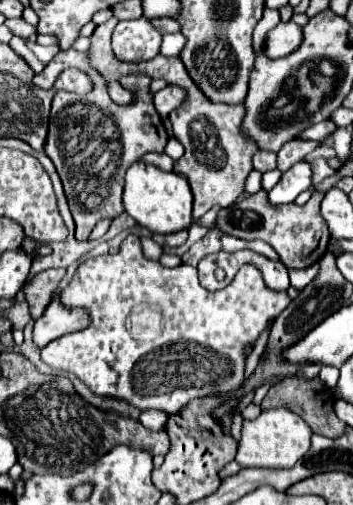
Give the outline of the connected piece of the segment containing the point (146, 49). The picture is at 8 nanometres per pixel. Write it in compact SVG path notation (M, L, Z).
M144 17L120 21L112 35L112 49L124 61L148 61L160 55L162 35Z

